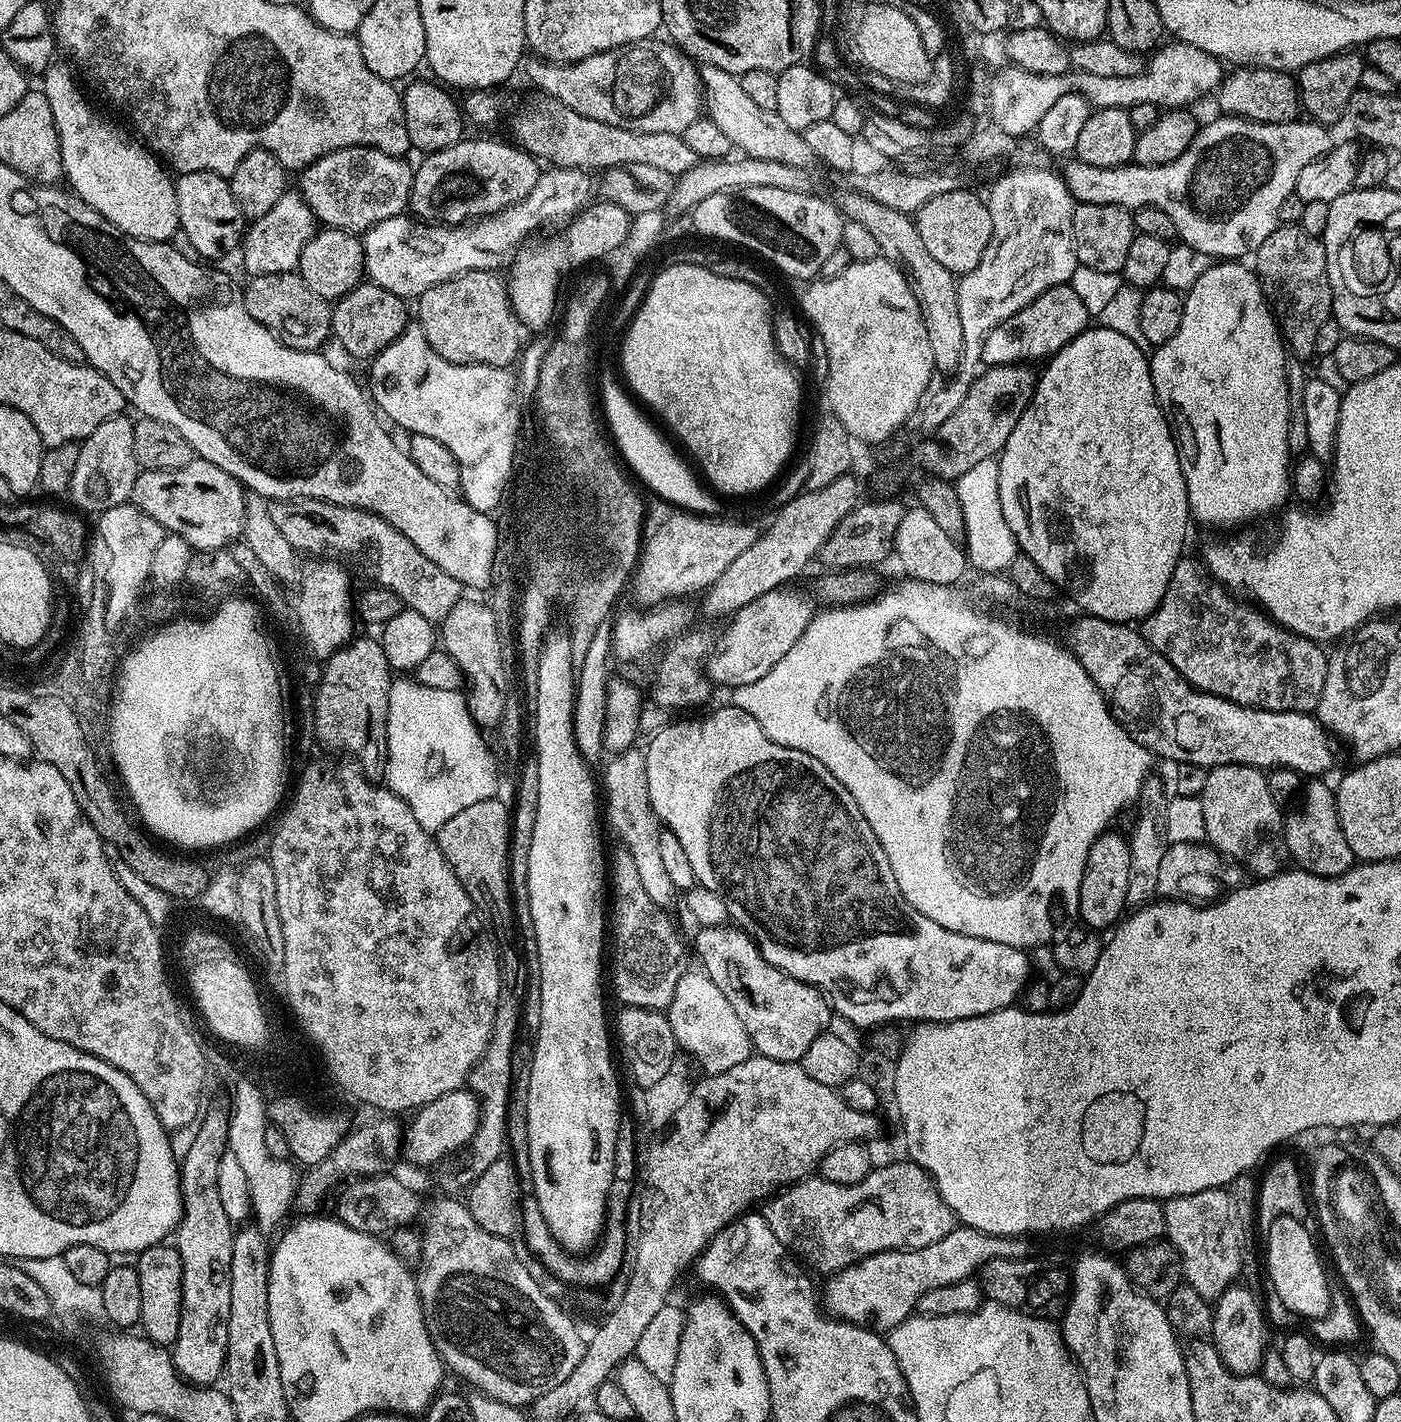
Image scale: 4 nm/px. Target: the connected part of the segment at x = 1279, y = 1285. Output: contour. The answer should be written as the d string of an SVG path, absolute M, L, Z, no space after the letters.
M1279 1216L1266 1229L1268 1236L1268 1276L1272 1279L1272 1288L1276 1296L1296 1316L1308 1316L1314 1321L1326 1315L1331 1306L1332 1288L1328 1276L1324 1273L1324 1264L1320 1261L1320 1252L1308 1233L1303 1219L1295 1216Z

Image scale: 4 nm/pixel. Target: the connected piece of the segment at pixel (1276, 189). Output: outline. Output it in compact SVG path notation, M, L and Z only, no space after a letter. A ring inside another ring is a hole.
M1220 114L1217 117L1217 120L1212 120L1209 124L1205 123L1201 127L1187 151L1176 158L1174 162L1163 164L1162 166L1150 166L1147 168L1141 164L1129 162L1123 164L1120 168L1102 168L1100 166L1090 166L1086 162L1075 158L1069 159L1067 161L1069 164L1062 168L1062 175L1073 201L1082 204L1116 204L1119 208L1129 210L1138 208L1157 208L1162 210L1165 214L1170 214L1170 222L1174 222L1176 235L1185 245L1213 258L1244 258L1247 252L1248 255L1255 253L1256 249L1262 246L1262 242L1266 242L1266 238L1270 238L1270 234L1280 224L1282 202L1286 202L1286 198L1295 193L1298 174L1302 174L1302 170L1306 170L1306 166L1310 166L1313 160L1327 156L1334 147L1334 139L1332 140L1331 134L1324 129L1327 127L1323 123L1307 122L1308 124L1303 124L1303 119L1300 118L1293 120L1291 124L1262 124L1257 120L1243 120L1240 116Z

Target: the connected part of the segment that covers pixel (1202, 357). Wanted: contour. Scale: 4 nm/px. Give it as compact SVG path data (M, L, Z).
M1244 262L1213 263L1184 296L1182 326L1178 326L1178 334L1174 334L1170 342L1159 345L1150 356L1152 381L1157 400L1160 404L1172 404L1172 408L1180 408L1180 437L1176 439L1176 444L1184 444L1184 472L1188 472L1188 477L1184 480L1188 495L1188 511L1195 523L1197 520L1198 523L1209 524L1212 528L1232 528L1235 524L1248 524L1259 516L1270 515L1271 512L1279 513L1289 503L1287 500L1290 499L1292 477L1288 450L1290 434L1290 398L1286 376L1288 362L1286 341L1280 334L1280 326L1276 323L1276 317L1272 315L1272 309L1268 307L1268 300L1264 296L1260 279L1256 277L1255 271L1249 265L1247 268Z

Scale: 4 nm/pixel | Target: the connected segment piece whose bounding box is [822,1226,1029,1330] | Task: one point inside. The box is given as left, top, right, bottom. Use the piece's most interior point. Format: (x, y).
(880, 1291)

